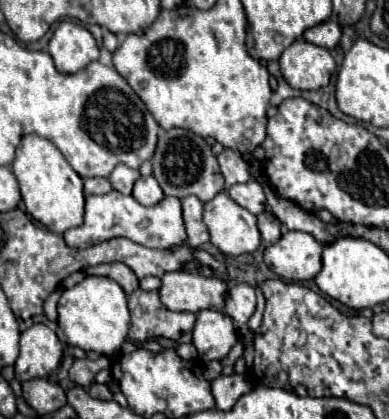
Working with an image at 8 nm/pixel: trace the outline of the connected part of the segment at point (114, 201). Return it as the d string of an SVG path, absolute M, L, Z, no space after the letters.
M109 191L105 195L89 195L85 199L85 221L83 225L69 229L63 233L67 245L85 249L95 243L107 241L111 237L127 237L145 247L173 247L187 239L183 217L181 217L181 201L177 197L165 197L157 205L145 207L135 201L131 195L123 195L119 191Z

